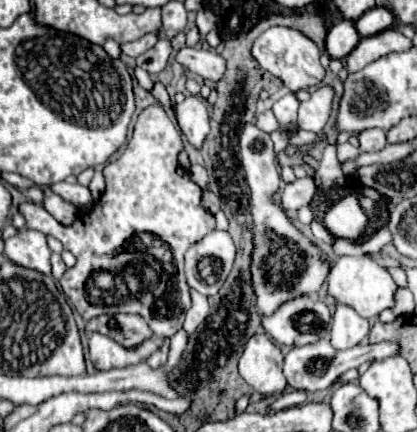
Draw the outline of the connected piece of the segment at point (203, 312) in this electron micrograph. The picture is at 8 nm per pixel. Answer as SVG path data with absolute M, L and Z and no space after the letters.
M190 290L190 298L192 298L192 306L188 308L186 320L184 320L184 330L188 334L192 334L196 326L204 322L204 318L208 316L208 298L204 294L198 294L196 290Z

